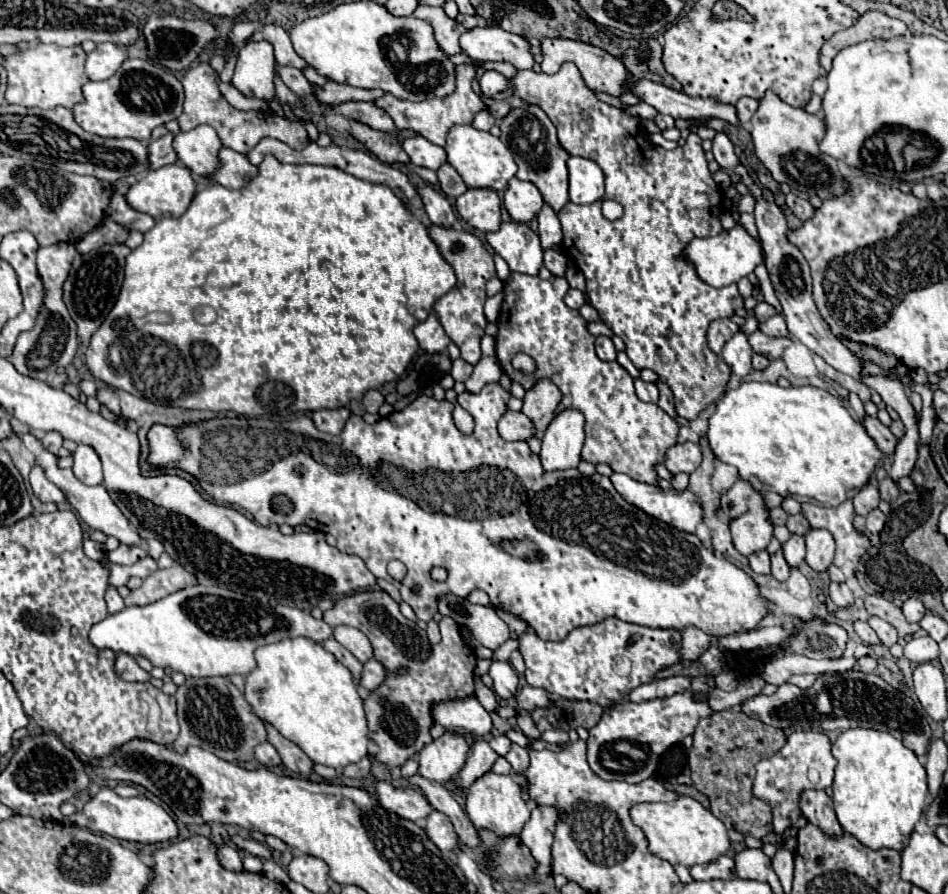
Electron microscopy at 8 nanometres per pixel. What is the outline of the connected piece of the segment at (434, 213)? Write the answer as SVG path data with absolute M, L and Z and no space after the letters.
M423 186L419 190L421 198L423 198L423 204L425 204L425 212L429 216L429 222L431 224L437 224L437 226L455 226L457 218L449 206L449 202L445 200L443 194L439 194L437 190L433 190L431 186Z

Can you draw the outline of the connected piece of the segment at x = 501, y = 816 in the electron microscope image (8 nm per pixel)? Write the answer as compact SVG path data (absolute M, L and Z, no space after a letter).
M487 772L485 776L477 778L469 790L467 790L467 802L465 802L465 812L469 820L473 822L475 828L479 830L491 830L499 838L509 838L509 836L519 836L525 822L529 820L529 808L523 798L521 786L515 782L511 774L499 776L493 772Z

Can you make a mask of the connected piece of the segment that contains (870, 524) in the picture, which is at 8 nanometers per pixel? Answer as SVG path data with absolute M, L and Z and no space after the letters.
M879 508L871 510L871 512L867 514L867 524L865 524L865 528L867 528L871 534L879 534L879 532L883 530L883 526L885 526L885 514L883 514Z

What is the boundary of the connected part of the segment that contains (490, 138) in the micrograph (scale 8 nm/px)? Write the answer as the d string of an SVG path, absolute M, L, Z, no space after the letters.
M453 126L447 134L445 152L447 152L447 162L459 172L459 176L469 188L491 188L503 192L507 188L507 182L517 172L513 156L505 148L505 144L497 136L475 130L473 126Z

